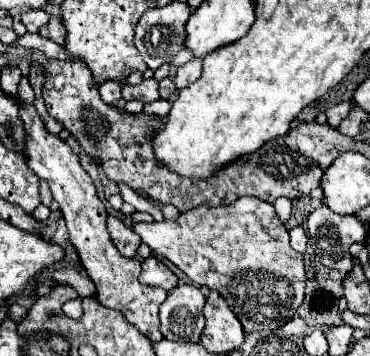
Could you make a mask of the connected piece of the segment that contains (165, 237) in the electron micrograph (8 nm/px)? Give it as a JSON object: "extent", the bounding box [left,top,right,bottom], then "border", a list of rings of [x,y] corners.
{"extent":[130,196,304,332],"border":[[[242,196],[228,206],[198,206],[178,220],[134,222],[130,228],[154,254],[176,264],[194,284],[218,290],[240,318],[246,332],[274,330],[286,324],[304,300],[304,260],[290,248],[288,230],[274,214],[274,206]]]}

